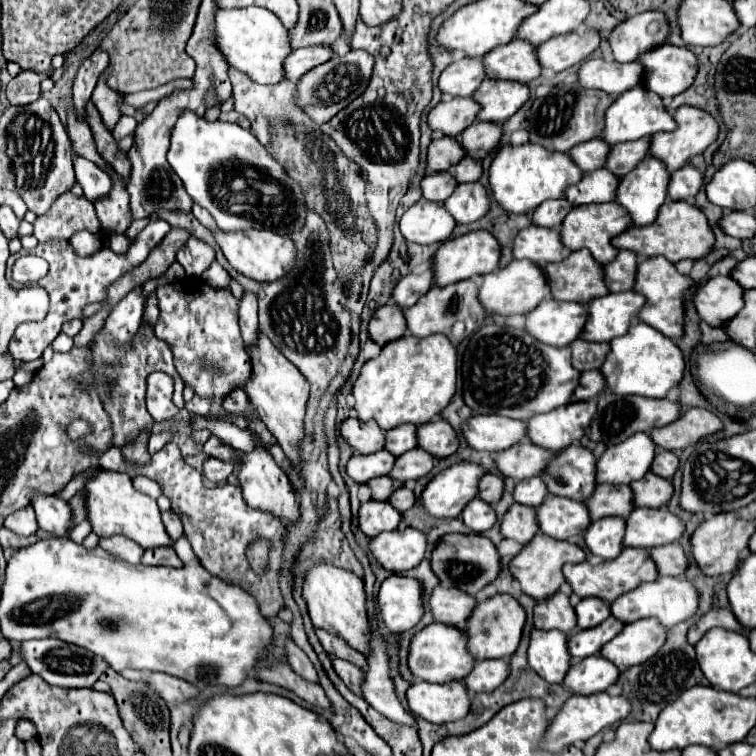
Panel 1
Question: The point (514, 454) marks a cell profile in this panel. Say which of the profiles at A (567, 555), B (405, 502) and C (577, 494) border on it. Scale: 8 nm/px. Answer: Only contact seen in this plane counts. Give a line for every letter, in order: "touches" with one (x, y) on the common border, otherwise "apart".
A: apart
B: apart
C: touches (545, 464)

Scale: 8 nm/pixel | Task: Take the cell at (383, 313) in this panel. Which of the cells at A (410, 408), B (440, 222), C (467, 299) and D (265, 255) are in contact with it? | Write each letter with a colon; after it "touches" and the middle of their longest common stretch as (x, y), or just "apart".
A: touches (393, 339)
B: apart
C: touches (405, 321)
D: apart

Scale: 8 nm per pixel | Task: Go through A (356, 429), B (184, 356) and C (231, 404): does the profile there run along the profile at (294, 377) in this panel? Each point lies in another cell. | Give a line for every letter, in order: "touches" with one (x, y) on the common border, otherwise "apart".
A: apart
B: touches (251, 366)
C: touches (247, 397)

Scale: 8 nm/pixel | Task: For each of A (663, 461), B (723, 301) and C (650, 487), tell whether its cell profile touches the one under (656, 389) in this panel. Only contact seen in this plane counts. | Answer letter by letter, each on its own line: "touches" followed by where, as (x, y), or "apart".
A: apart
B: apart
C: apart

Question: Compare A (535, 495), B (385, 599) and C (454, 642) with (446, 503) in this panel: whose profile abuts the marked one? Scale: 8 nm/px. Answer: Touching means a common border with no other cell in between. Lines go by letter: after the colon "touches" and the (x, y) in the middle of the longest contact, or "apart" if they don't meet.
A: apart
B: apart
C: apart

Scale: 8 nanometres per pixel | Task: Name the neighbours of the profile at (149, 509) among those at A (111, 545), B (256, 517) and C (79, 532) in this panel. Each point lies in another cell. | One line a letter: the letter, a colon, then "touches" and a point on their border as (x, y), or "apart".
A: touches (126, 537)
B: touches (117, 471)
C: touches (90, 524)

